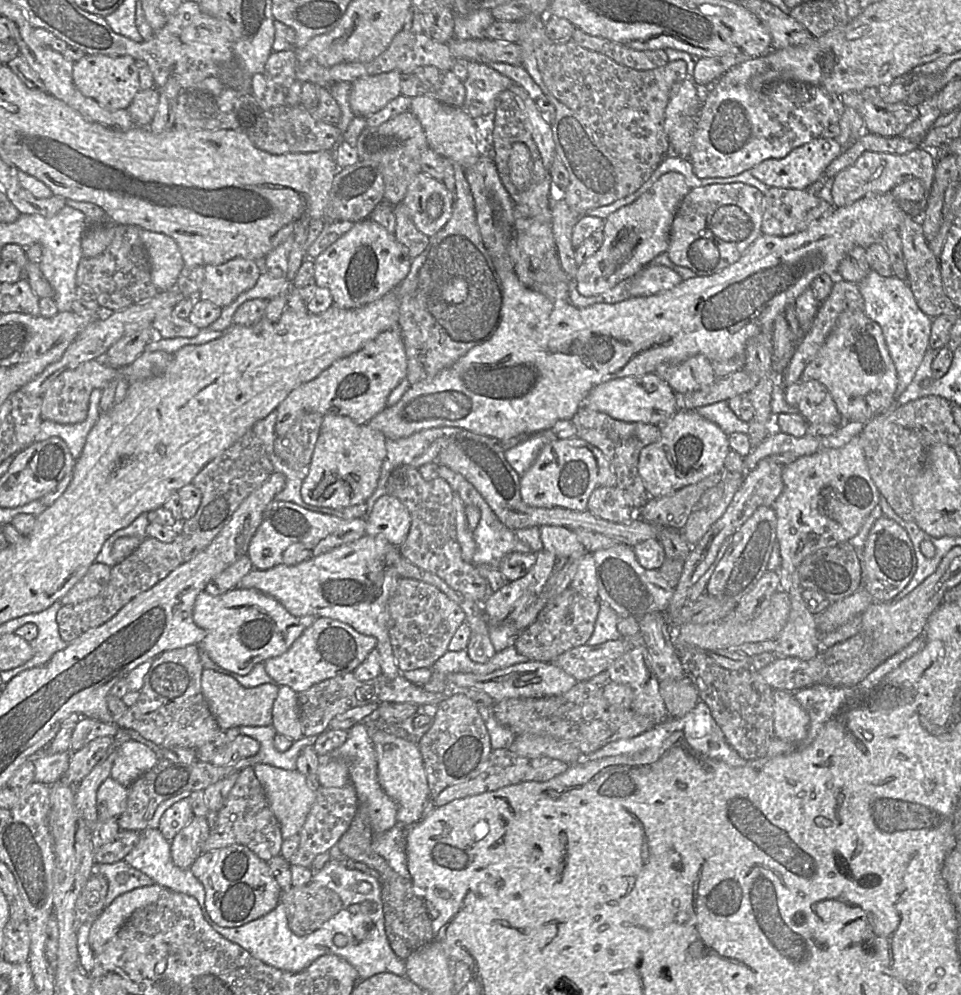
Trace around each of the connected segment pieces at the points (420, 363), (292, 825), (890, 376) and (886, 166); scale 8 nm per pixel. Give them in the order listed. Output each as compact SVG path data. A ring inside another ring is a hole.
M452 162L450 177L443 183L453 193L453 213L450 220L429 239L427 247L411 264L406 279L398 285L400 301L398 325L407 357L406 379L411 384L434 378L442 370L450 368L471 348L487 341L501 322L503 287L493 259L481 237L476 220L475 203L466 180L464 169Z
M257 764L254 767L254 773L260 781L270 808L280 824L282 838L287 840L299 834L315 800L316 790L308 785L306 777L297 770L285 770L268 764Z
M847 310L839 316L835 327L801 374L800 380L784 388L784 396L790 406L797 407L801 380L816 380L825 386L844 422L866 423L896 405L896 369L881 327L868 318L864 310Z
M917 148L906 154L864 152L853 165L845 168L830 179L831 200L836 208L851 205L855 201L874 194L885 194L908 179L919 179L925 189L931 190L936 164L934 152Z

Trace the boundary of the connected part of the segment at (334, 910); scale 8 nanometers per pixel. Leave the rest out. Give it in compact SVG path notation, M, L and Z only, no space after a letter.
M315 884L284 891L280 902L286 907L289 928L298 936L311 934L344 908L335 891Z

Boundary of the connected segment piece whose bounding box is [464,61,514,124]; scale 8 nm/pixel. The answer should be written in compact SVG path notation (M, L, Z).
M470 61L468 77L464 82L466 90L464 108L472 101L481 102L486 107L486 114L489 114L484 119L487 124L489 120L493 119L499 94L509 89L513 83L510 78L487 64Z

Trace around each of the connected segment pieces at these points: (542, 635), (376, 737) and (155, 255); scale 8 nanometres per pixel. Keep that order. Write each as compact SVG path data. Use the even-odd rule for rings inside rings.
M569 586L540 611L528 628L515 636L513 646L530 661L549 663L561 653L587 642L598 610L598 599L586 598Z
M369 726L370 737L377 756L377 778L384 792L397 804L396 821L404 826L413 826L420 821L428 800L429 786L423 758L417 743L407 741Z
M140 230L139 235L147 252L153 284L159 292L174 289L185 267L176 241L165 234L146 230Z

